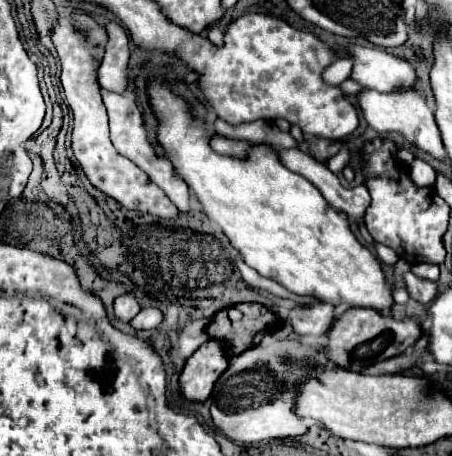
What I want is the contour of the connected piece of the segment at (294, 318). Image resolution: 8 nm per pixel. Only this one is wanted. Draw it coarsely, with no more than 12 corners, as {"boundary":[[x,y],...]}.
{"boundary":[[327,303],[297,307],[289,321],[297,335],[323,337],[335,321]]}

